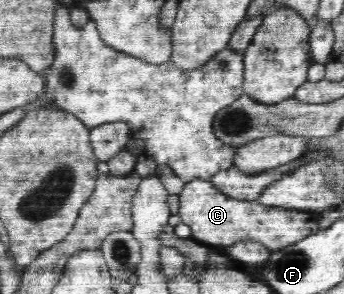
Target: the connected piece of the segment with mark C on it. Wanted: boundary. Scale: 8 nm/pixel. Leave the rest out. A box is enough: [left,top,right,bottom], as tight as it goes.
[179,178,319,251]

